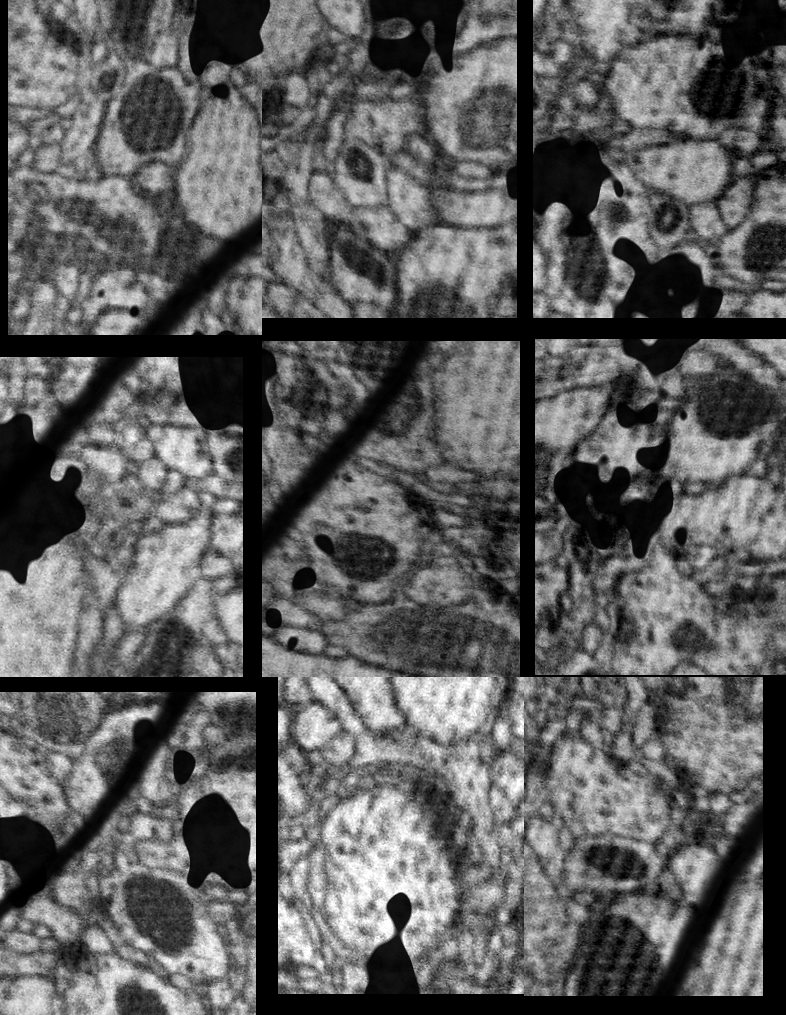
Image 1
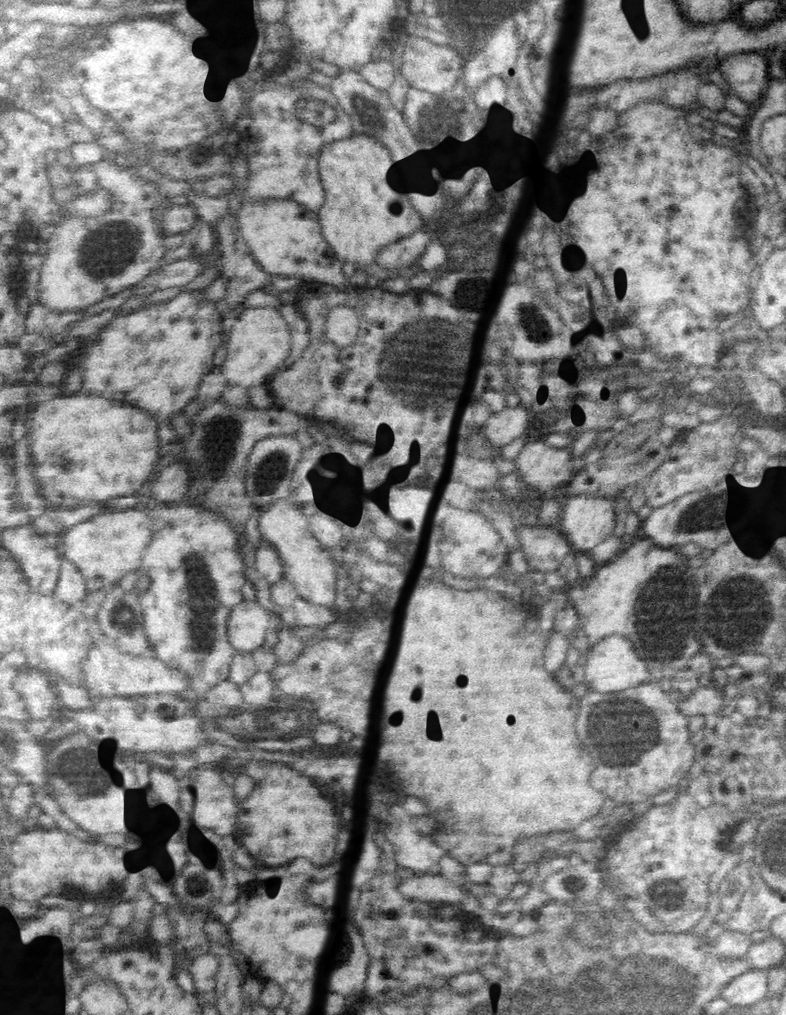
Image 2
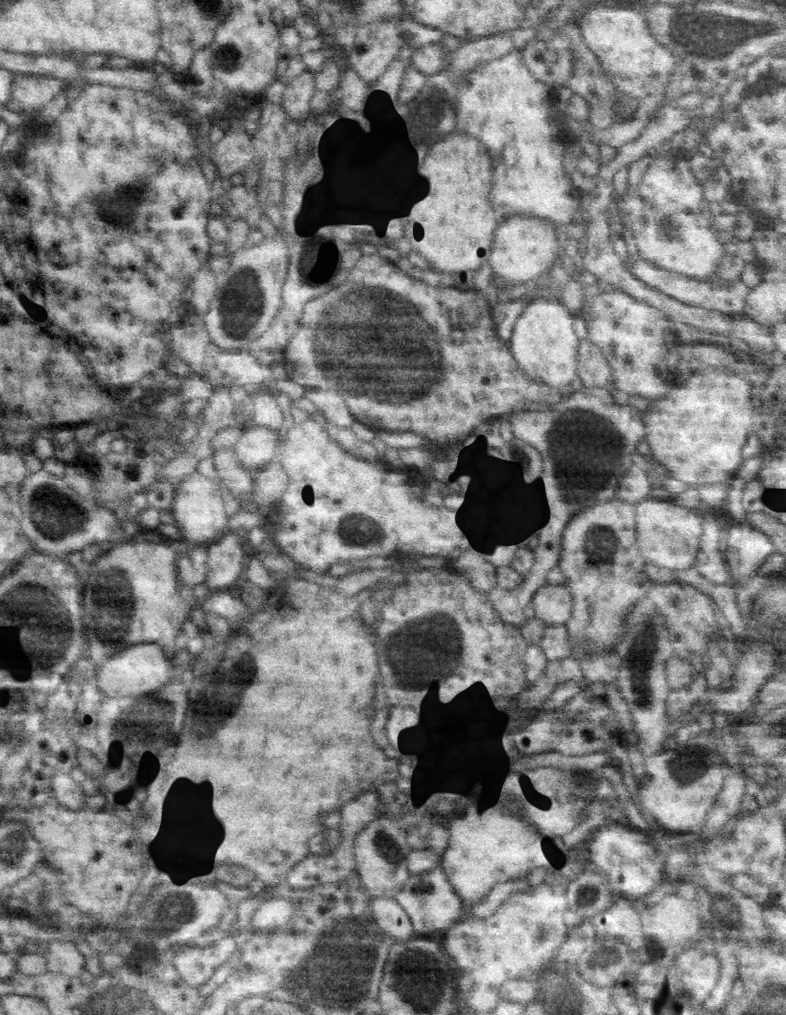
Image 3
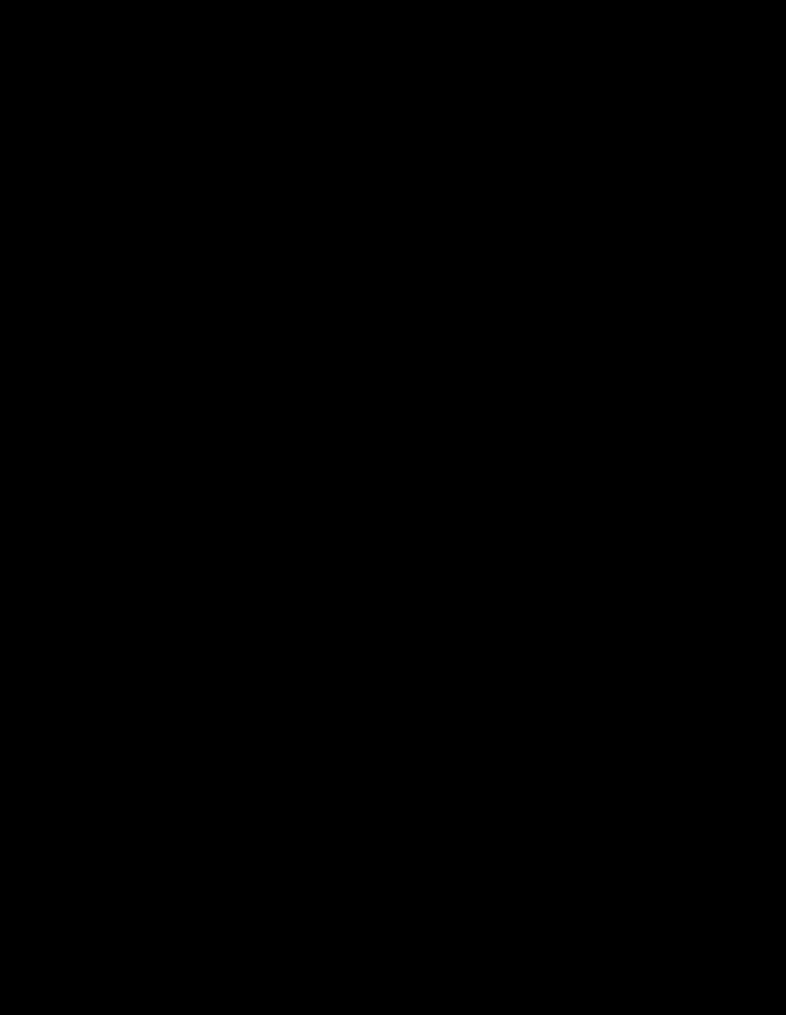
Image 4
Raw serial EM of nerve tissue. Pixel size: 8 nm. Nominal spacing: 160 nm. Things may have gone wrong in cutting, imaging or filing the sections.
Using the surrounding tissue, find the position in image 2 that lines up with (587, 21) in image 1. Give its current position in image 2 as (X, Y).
(193, 391)

